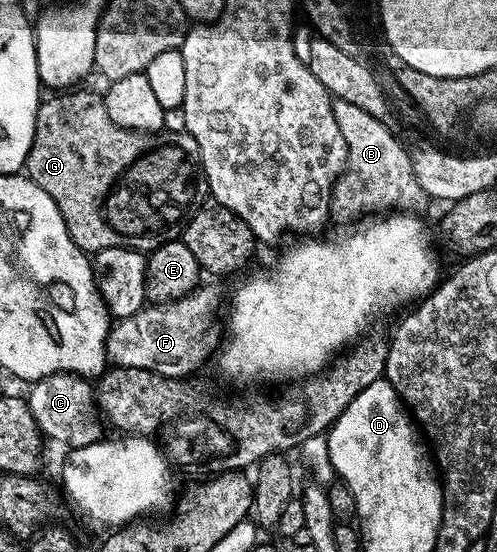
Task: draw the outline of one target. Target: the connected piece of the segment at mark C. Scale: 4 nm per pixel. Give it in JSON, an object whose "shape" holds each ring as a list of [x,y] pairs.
{"shape":[[[57,372],[33,381],[29,388],[26,401],[32,410],[32,418],[36,418],[36,426],[40,426],[47,441],[59,440],[62,444],[70,444],[71,449],[76,449],[97,444],[103,439],[103,425],[96,419],[96,412],[92,407],[96,392],[87,377],[75,376],[72,372]]]}

